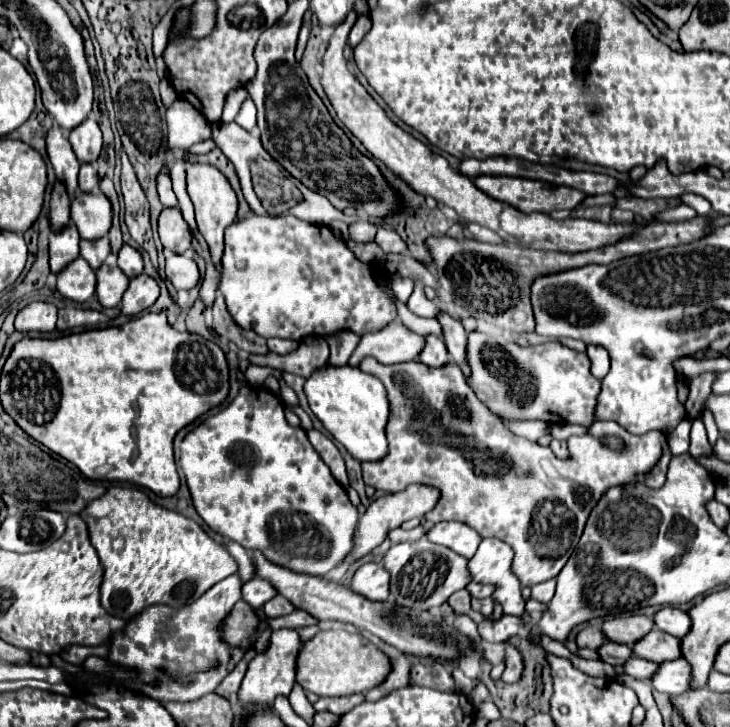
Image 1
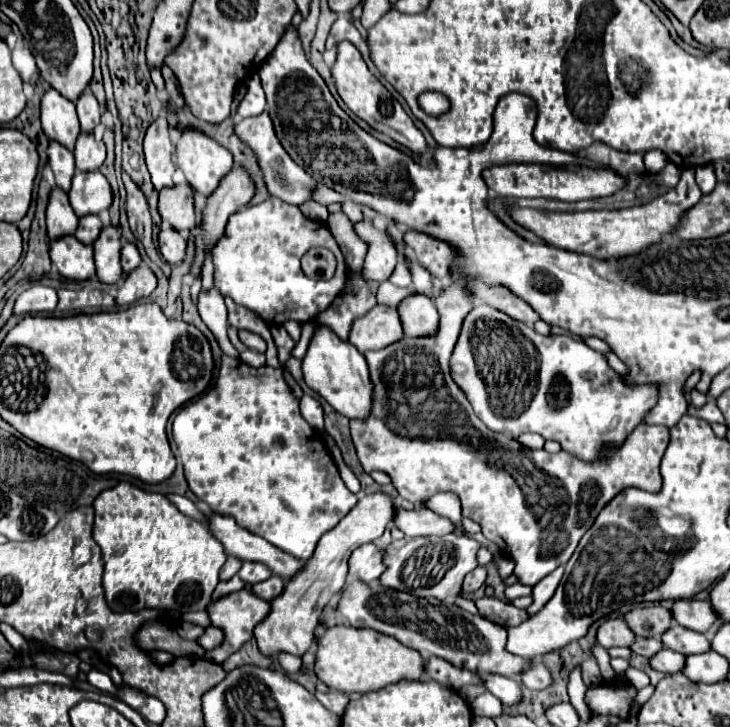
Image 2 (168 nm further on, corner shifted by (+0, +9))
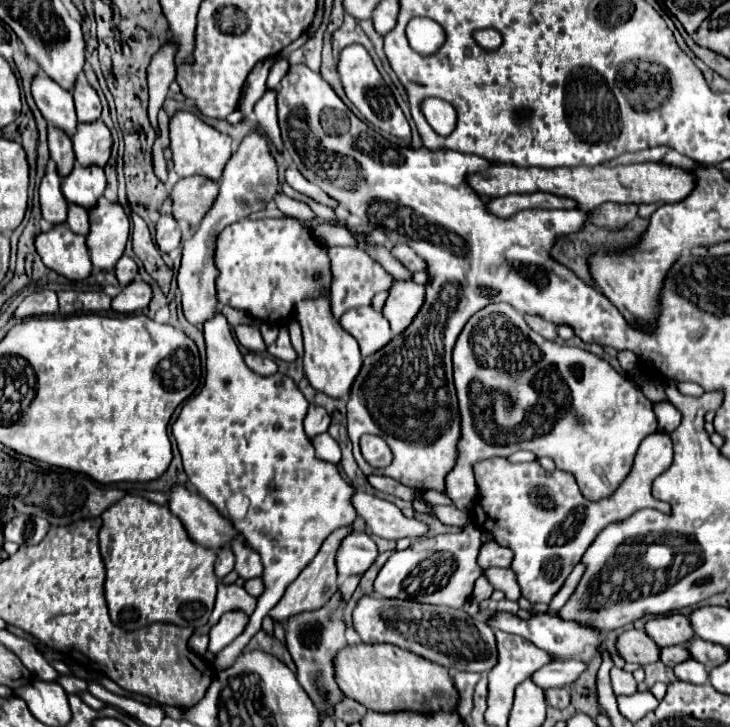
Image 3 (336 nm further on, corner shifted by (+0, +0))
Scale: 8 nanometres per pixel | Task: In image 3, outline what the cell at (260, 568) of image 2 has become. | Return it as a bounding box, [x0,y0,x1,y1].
[233,540,263,580]

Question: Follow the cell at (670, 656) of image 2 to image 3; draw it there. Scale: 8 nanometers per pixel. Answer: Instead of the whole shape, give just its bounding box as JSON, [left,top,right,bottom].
[675,660,709,684]

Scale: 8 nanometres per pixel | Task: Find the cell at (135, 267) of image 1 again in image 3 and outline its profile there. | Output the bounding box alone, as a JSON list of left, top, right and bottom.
[115,256,137,286]

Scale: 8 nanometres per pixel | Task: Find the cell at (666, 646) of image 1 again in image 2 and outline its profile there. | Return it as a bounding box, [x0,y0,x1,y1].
[661,623,711,655]

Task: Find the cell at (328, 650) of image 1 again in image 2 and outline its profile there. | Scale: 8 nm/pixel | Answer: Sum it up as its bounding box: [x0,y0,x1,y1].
[313,625,423,693]

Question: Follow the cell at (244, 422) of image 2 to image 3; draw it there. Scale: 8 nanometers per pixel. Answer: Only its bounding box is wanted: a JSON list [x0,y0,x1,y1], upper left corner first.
[173,312,355,671]

